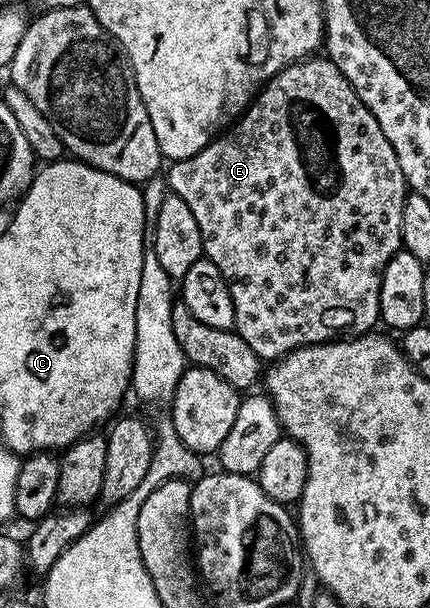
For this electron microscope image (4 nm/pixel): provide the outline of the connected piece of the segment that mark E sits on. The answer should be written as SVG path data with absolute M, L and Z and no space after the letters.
M314 54L287 65L265 83L236 123L214 136L210 144L199 150L199 154L172 161L168 168L168 191L183 198L191 214L195 214L195 222L199 222L204 259L211 261L227 282L235 310L233 328L241 335L243 342L247 342L247 346L255 350L261 361L276 362L297 348L306 348L309 344L328 344L330 340L338 338L363 336L372 333L376 329L373 327L378 327L381 314L379 290L383 282L383 270L395 253L403 248L401 231L407 185L399 166L399 158L391 142L387 142L387 134L383 134L375 114L367 110L351 82L347 82L339 66L335 66L332 60L324 55Z

